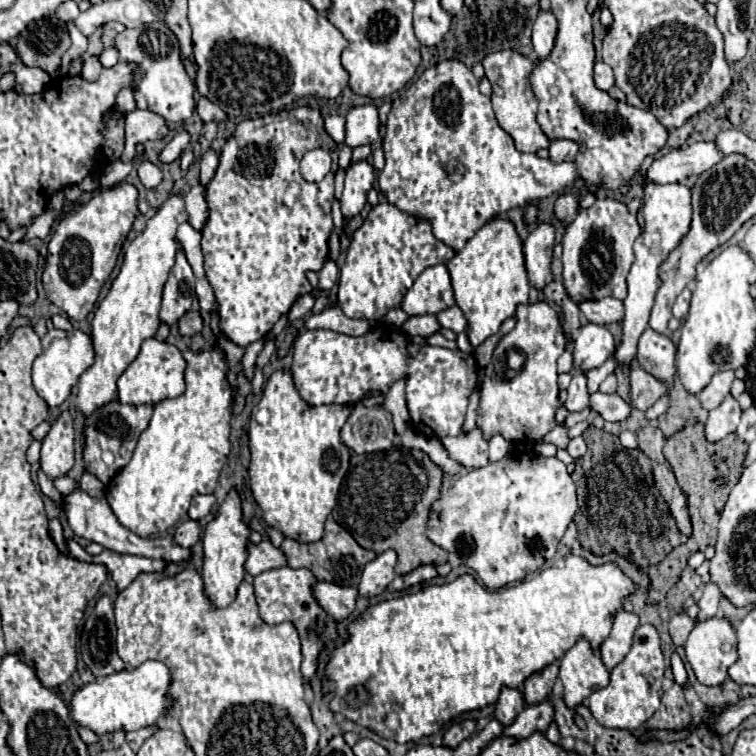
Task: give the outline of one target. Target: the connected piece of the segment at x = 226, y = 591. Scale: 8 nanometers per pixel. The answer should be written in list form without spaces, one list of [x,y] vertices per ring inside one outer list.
[[[231,488],[225,502],[217,508],[217,516],[205,526],[205,534],[203,534],[205,562],[203,562],[201,574],[203,574],[203,582],[205,582],[205,594],[211,598],[213,606],[217,606],[217,608],[229,606],[235,600],[239,584],[243,582],[249,534],[251,534],[251,528],[243,520],[239,492],[237,492],[237,488]]]

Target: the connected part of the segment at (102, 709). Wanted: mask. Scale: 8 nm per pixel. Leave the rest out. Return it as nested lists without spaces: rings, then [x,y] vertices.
[[[147,660],[133,670],[121,670],[113,676],[103,678],[101,682],[85,684],[79,692],[75,692],[69,702],[71,718],[85,728],[91,728],[97,734],[115,732],[115,730],[139,730],[145,726],[157,724],[167,716],[171,708],[169,700],[169,668],[159,660]]]

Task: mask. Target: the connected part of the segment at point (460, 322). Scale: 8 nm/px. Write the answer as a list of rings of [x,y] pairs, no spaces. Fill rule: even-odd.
[[[451,306],[451,308],[443,310],[443,312],[439,312],[437,320],[441,322],[443,328],[449,328],[449,330],[453,330],[457,334],[467,330],[467,318],[465,318],[465,314],[461,312],[459,306]]]

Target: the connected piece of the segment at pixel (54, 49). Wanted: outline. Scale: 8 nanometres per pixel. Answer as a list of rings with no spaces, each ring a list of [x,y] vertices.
[[[45,18],[33,22],[17,40],[17,52],[25,66],[45,70],[51,78],[63,76],[61,58],[69,50],[71,40],[65,22],[57,18]]]

